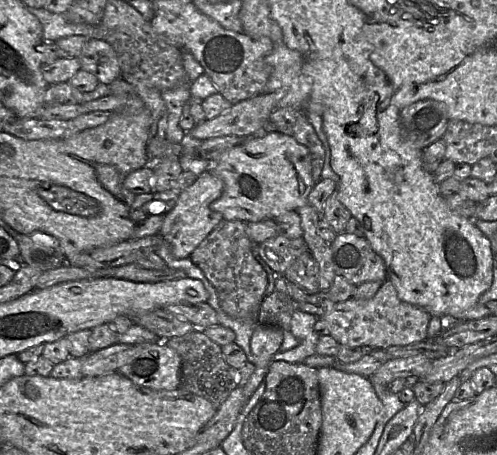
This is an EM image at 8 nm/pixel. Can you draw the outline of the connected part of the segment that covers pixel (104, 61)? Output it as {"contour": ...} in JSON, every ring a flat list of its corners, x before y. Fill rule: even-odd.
{"contour":[[89,38,78,59,81,69,94,74,102,84,109,85,121,77,116,52,103,40]]}

